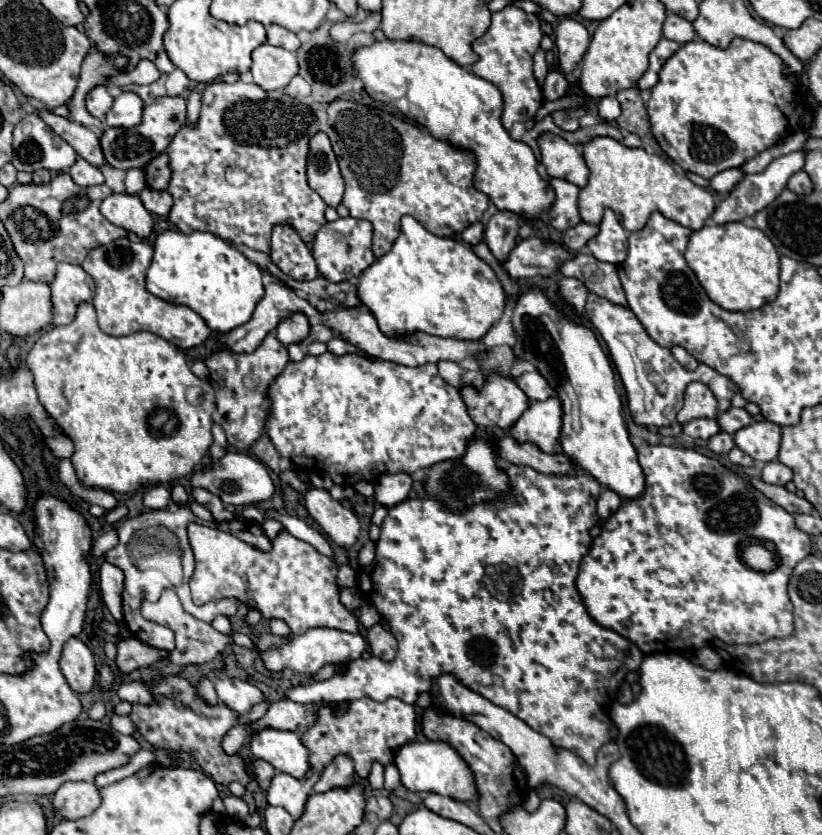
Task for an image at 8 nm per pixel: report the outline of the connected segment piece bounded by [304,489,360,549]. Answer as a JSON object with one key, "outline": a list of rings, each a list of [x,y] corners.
{"outline":[[[310,489],[306,491],[304,499],[310,517],[336,545],[350,549],[356,543],[360,535],[360,523],[350,509],[334,503],[326,489]]]}

